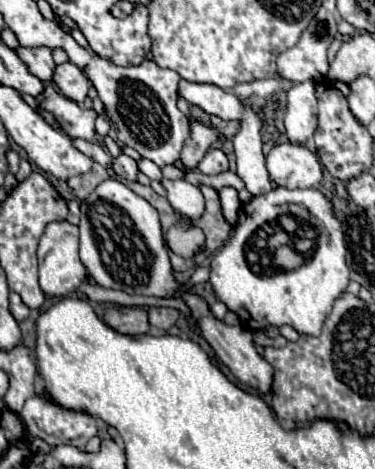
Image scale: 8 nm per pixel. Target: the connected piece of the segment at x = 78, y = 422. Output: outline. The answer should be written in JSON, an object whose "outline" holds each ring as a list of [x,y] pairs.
{"outline":[[[34,394],[26,400],[20,420],[32,436],[42,438],[51,446],[80,442],[86,444],[96,436],[96,420],[84,412],[72,412]]]}

